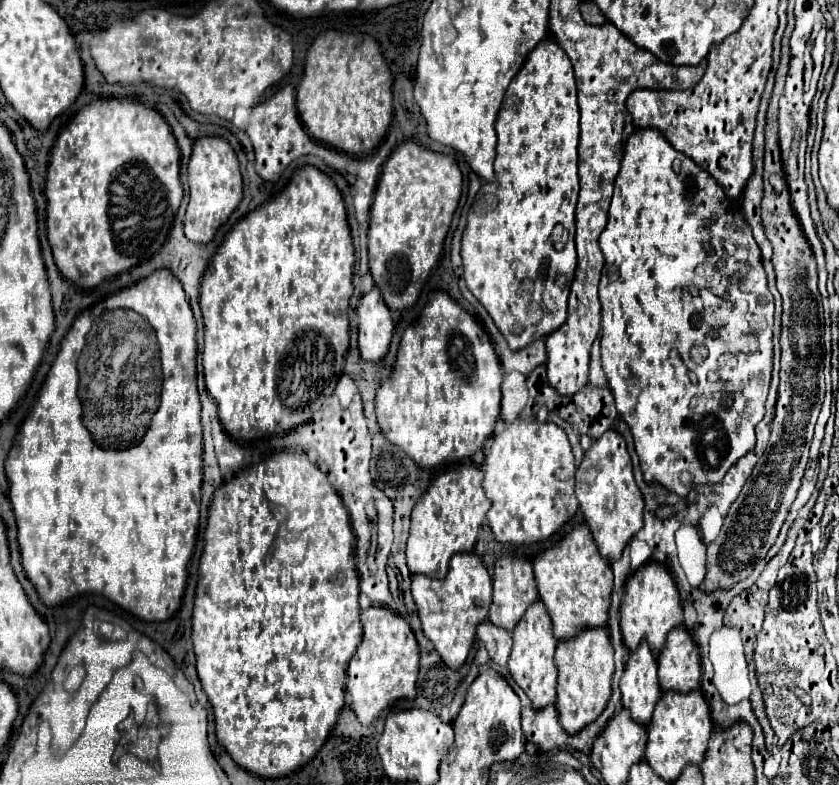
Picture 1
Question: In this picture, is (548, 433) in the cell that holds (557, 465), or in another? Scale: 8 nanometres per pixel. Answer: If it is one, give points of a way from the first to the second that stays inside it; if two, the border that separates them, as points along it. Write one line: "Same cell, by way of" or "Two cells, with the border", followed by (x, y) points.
Same cell, by way of (555, 448)

